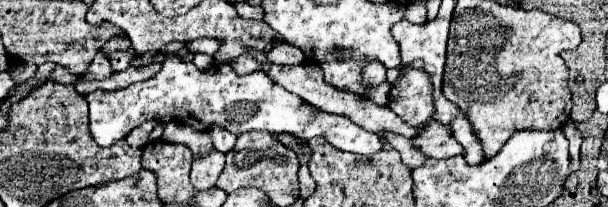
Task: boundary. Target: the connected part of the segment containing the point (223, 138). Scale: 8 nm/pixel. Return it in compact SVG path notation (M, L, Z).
M213 126L213 128L211 128L211 138L213 138L215 150L221 152L221 154L227 154L227 150L231 150L235 146L235 138L237 136L227 132L227 130L223 130L223 128L219 128L219 126Z

